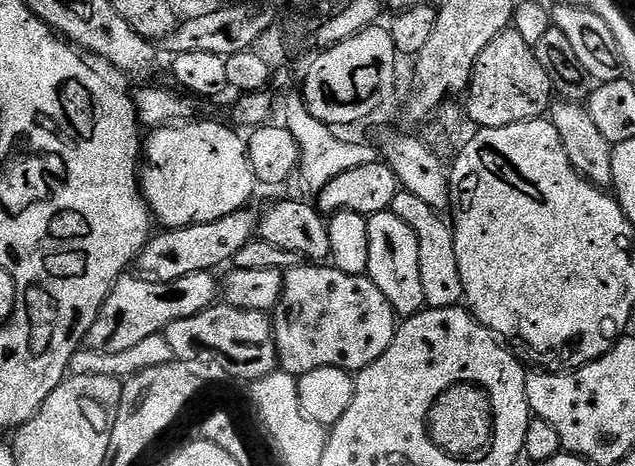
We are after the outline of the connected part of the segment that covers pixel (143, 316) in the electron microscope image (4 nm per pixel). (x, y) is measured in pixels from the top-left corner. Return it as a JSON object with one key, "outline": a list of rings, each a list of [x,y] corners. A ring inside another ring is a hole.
{"outline":[[[210,271],[189,273],[189,277],[180,277],[177,281],[159,283],[156,279],[144,277],[142,274],[124,273],[115,282],[109,297],[101,305],[99,319],[87,334],[85,343],[91,349],[105,349],[107,353],[121,353],[145,341],[145,337],[153,337],[166,332],[173,321],[181,321],[185,317],[193,317],[205,309],[216,306],[221,295],[221,283]]]}

